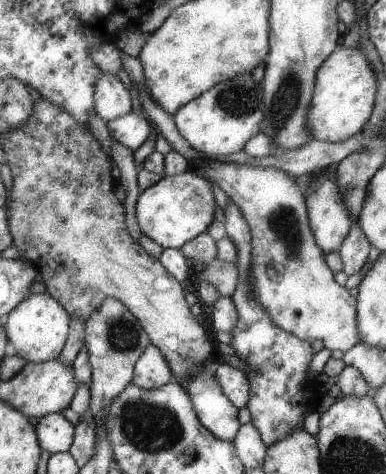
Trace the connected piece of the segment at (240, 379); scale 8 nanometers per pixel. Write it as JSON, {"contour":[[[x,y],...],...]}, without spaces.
{"contour":[[[219,362],[213,367],[213,371],[227,399],[236,408],[245,408],[250,387],[246,374],[237,368]]]}

